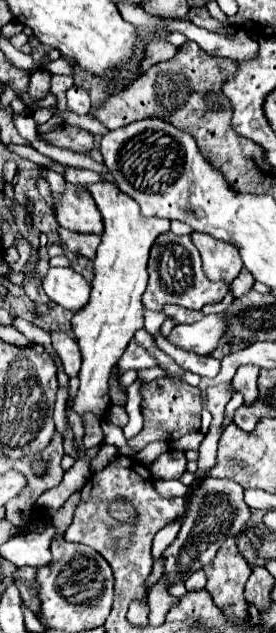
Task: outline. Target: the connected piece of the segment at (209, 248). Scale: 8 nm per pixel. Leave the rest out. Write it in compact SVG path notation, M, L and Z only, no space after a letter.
M191 232L191 238L201 252L205 276L213 282L231 284L243 268L241 256L237 256L237 248L231 244L221 244L221 240L213 240L213 236L199 232Z

